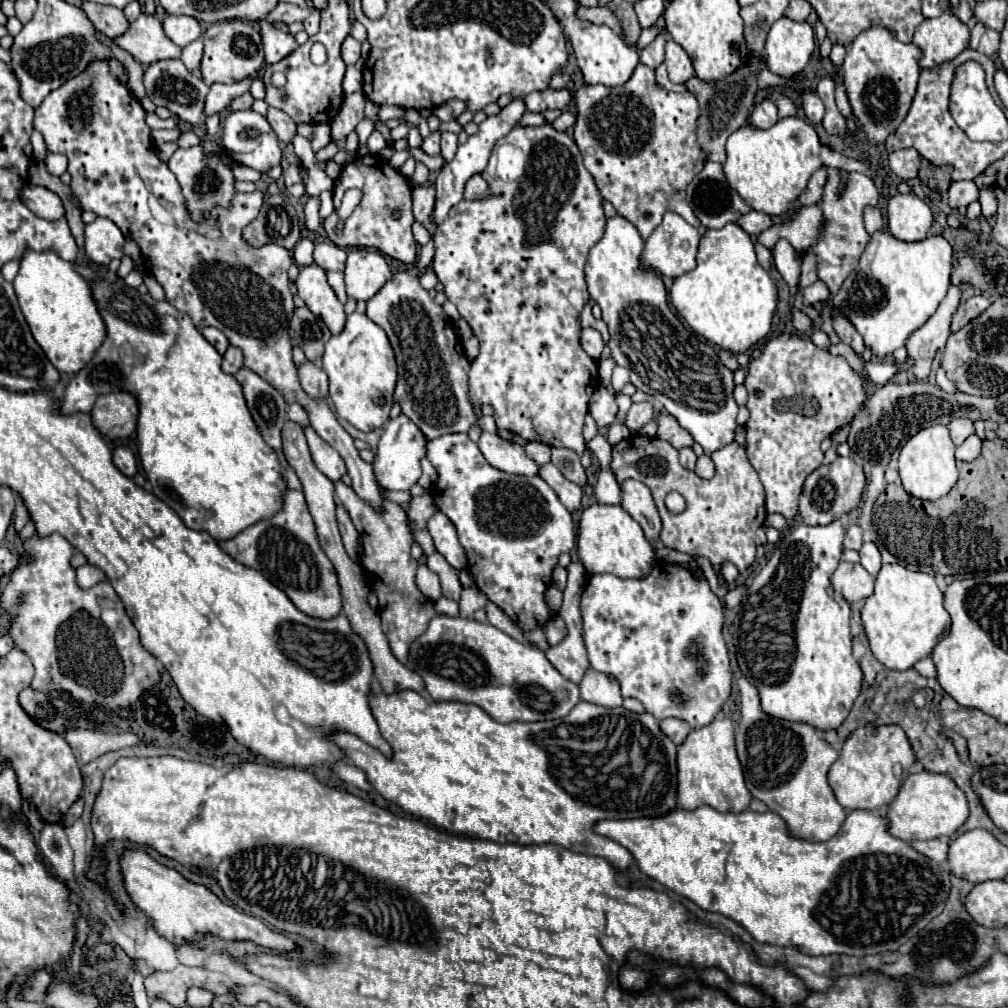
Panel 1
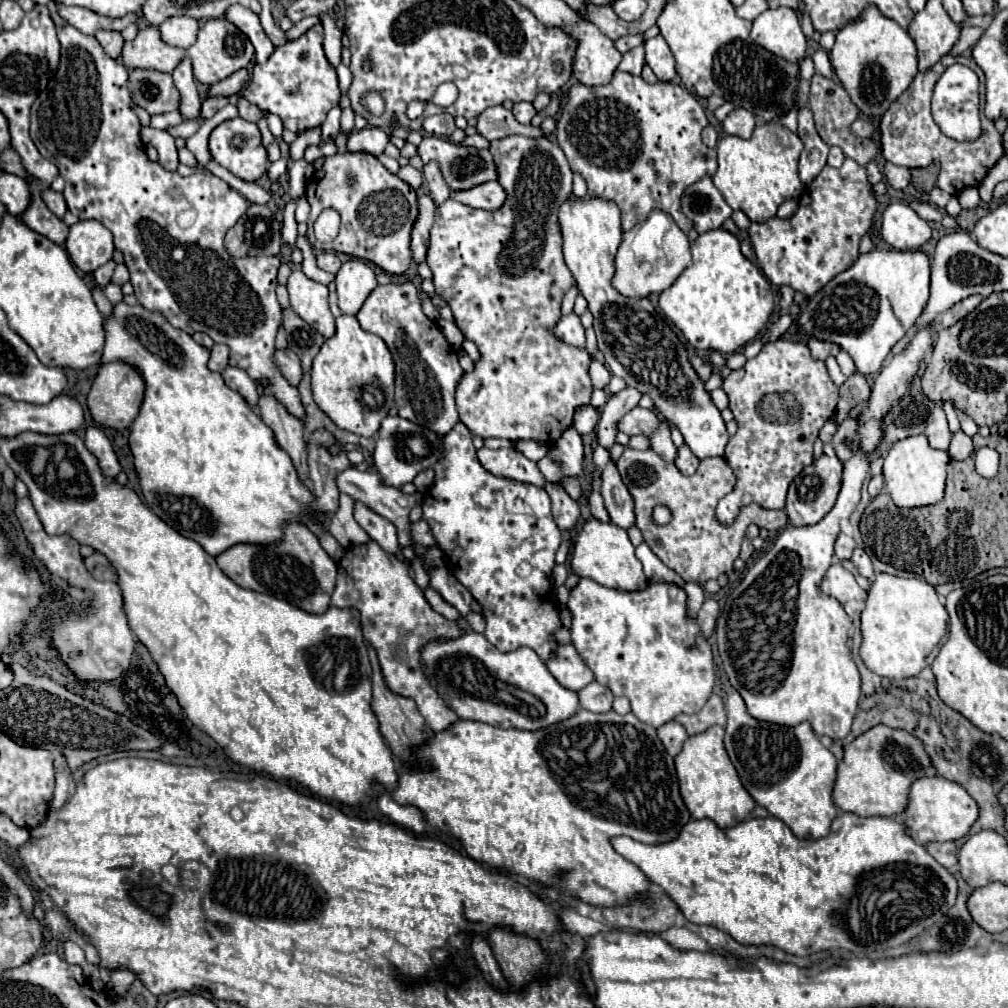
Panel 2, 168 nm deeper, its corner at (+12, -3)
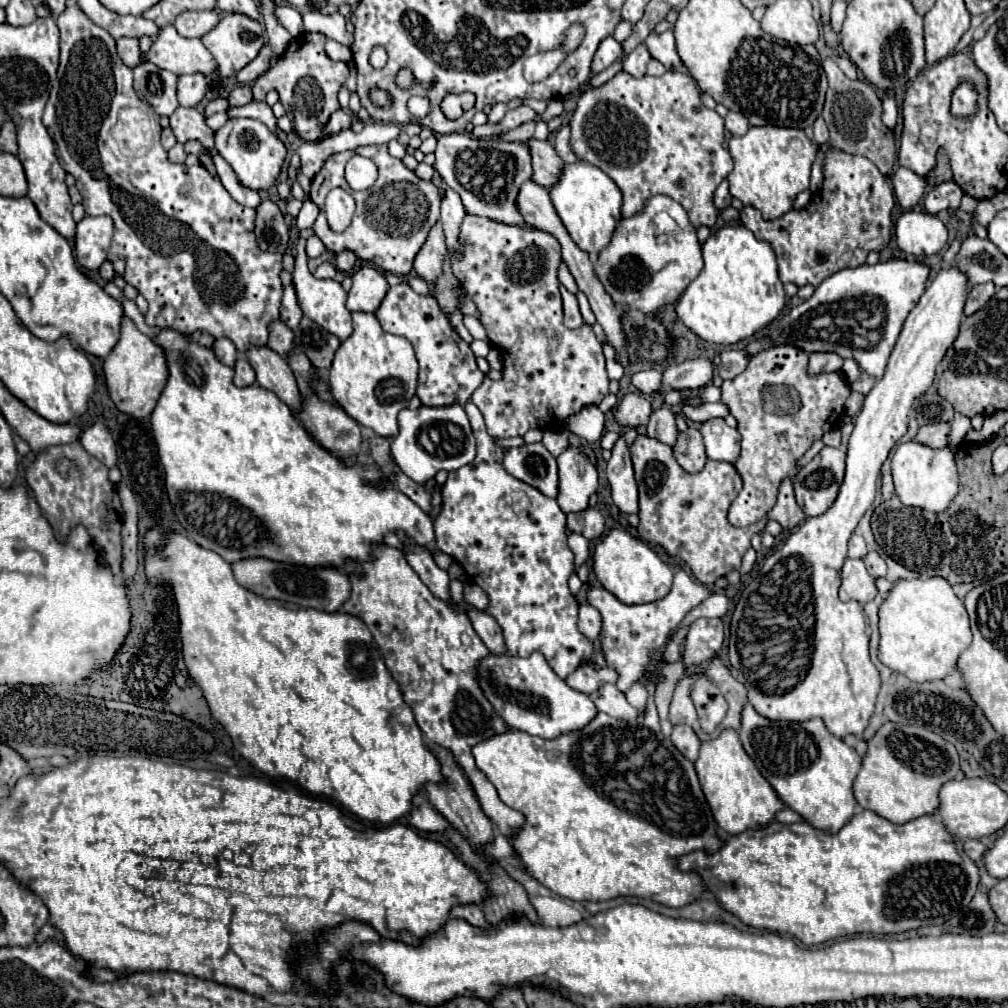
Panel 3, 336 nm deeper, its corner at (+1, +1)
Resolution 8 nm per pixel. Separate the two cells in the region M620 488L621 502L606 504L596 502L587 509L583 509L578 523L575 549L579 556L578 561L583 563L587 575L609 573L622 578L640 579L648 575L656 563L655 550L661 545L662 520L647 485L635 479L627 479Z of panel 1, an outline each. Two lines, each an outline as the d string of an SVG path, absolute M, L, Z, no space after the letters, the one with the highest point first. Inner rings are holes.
M627 479L620 486L622 491L621 507L639 523L645 539L652 549L657 550L660 544L662 520L647 485Z
M594 503L583 509L576 534L576 553L586 574L613 574L622 578L640 579L656 563L656 552L645 539L639 523L621 507L620 503Z

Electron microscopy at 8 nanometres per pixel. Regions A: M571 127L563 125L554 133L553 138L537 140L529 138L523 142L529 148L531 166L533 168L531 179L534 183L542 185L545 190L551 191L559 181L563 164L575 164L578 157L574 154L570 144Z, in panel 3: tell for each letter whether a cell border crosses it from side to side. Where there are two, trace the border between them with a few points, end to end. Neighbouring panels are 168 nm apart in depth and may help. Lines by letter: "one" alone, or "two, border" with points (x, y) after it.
A: two, border (552, 138), (555, 150), (564, 163)

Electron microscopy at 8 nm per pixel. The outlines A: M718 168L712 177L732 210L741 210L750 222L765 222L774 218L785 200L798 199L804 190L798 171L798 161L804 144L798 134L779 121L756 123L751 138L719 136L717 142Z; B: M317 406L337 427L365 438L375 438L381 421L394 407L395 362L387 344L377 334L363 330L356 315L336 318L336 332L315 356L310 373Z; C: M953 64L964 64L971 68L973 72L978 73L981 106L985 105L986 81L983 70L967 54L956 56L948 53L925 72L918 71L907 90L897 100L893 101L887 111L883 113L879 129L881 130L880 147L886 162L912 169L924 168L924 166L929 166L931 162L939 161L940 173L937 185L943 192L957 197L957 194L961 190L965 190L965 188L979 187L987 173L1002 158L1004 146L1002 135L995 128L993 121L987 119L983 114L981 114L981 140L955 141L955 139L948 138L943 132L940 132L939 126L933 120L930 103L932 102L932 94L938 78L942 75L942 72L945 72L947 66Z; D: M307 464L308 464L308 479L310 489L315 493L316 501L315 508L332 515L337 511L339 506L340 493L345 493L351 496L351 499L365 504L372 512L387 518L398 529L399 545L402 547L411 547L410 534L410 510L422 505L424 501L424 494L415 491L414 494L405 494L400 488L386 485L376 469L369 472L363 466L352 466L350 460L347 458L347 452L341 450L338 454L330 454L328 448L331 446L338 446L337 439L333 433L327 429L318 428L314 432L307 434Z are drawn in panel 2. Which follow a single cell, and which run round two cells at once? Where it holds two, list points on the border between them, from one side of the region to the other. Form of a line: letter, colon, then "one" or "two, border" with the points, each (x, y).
A: one
B: one
C: one
D: two, border (352, 466), (345, 468), (335, 479), (335, 484), (340, 492)

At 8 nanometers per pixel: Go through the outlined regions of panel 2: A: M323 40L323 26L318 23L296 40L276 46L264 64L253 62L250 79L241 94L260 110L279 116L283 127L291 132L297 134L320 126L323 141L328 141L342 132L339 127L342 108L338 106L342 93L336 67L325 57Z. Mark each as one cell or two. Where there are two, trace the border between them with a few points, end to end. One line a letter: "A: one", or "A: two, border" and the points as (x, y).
A: two, border (337, 106), (334, 105), (326, 113), (320, 125)

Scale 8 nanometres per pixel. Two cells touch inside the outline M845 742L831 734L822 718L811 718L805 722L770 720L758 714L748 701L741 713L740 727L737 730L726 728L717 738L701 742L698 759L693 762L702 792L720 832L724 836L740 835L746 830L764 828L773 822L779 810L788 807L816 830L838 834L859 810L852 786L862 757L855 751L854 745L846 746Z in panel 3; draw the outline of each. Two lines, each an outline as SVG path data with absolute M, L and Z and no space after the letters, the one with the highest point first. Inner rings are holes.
M748 701L742 710L737 732L746 754L785 807L794 810L816 830L838 834L859 810L852 786L862 757L855 751L854 745L846 746L846 740L831 734L822 718L811 718L805 722L770 720L758 714Z
M726 728L717 738L701 742L698 759L693 764L712 816L724 836L764 828L785 807L754 761L746 754L737 730Z

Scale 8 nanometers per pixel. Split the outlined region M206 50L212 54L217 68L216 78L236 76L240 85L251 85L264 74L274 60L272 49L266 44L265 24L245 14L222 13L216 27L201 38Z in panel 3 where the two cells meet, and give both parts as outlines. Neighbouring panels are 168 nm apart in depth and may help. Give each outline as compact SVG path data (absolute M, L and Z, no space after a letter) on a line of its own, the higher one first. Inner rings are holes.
M222 13L216 27L202 36L201 42L206 47L206 50L212 54L216 62L216 78L231 77L242 70L246 64L252 62L265 46L265 24L262 20L252 20L252 18L245 16L245 14Z
M265 44L265 46L260 50L260 53L252 62L246 64L242 70L238 71L235 75L237 82L240 85L251 85L255 80L264 74L274 60L274 55L272 49L269 45Z

